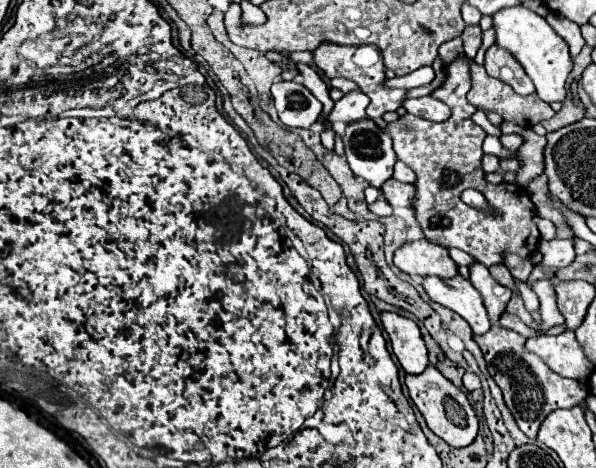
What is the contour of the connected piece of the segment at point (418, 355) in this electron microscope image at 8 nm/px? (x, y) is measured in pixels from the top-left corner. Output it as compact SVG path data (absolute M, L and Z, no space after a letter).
M382 311L380 319L402 369L406 373L422 373L424 367L428 365L428 351L422 341L418 325L412 319L392 311Z

